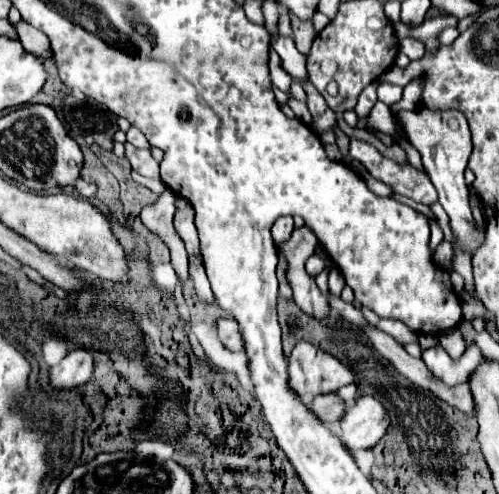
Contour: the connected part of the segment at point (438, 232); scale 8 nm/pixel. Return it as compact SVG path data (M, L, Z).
M430 220L430 248L432 250L432 254L434 254L435 249L437 248L438 244L442 242L442 238L444 238L444 234L442 234L442 228L438 226L438 222L436 220Z

